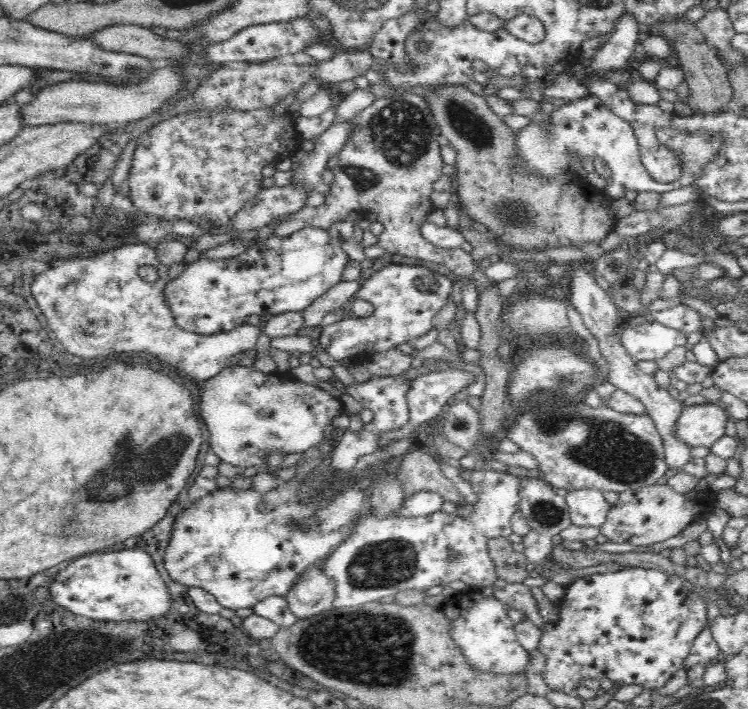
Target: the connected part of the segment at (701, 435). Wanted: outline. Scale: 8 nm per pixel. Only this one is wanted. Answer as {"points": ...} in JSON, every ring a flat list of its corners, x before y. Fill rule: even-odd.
{"points":[[720,402,691,405,683,408,676,422,678,441,692,446,709,447,726,434,726,425,732,418]]}

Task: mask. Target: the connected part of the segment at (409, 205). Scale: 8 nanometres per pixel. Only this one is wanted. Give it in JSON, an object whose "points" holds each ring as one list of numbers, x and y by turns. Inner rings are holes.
{"points":[[404,92,402,95,388,95,376,99,370,106,356,114,351,119,353,122,353,134,338,154,337,166,332,170,334,181,331,185,330,196,326,197,323,206,304,206,298,212,289,213,289,217,278,222,275,228,274,237,284,237,302,230,304,226,319,226,322,230,328,228,340,220,346,220,352,210,375,214,378,220,384,225,384,232,378,236,379,245,392,254,411,256,421,261,440,263,443,270,452,273,456,279,464,279,466,284,473,284,473,274,476,269,476,262,470,253,458,248,440,248,428,242,422,236,421,226,428,222,428,215,435,212,436,208,430,199,433,193,434,182,443,176,442,168,445,163,440,155,440,142,442,136,440,128,434,120,428,101,423,96]]}

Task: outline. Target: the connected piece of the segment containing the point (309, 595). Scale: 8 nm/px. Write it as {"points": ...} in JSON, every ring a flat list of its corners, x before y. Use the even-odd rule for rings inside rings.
{"points":[[328,555,311,564,285,594,289,610,297,620,312,618,333,608,336,587,334,581,324,571,326,560]]}

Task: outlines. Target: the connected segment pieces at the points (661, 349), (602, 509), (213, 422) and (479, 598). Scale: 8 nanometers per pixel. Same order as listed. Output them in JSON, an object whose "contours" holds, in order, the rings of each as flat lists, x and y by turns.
{"contours":[[[653,319,624,328,620,342,626,353,638,361,657,361,678,346,687,346,686,333,664,326]],[[593,488,568,490,565,501,572,524,600,528,606,522,611,506,602,493]],[[227,365,222,372,200,383,200,412,210,433,209,442,212,452,224,462,238,468,262,466,267,468,268,454,292,454,304,452,316,446,322,438,326,427,338,414,344,412,340,398,310,384,296,379,288,379,281,373,264,374,251,366]],[[468,587,445,597,440,610,452,622,451,636,473,670,497,676,525,672,529,653,517,642,515,625,508,617,511,609,500,600,496,600,493,595,484,597,479,589]]]}

